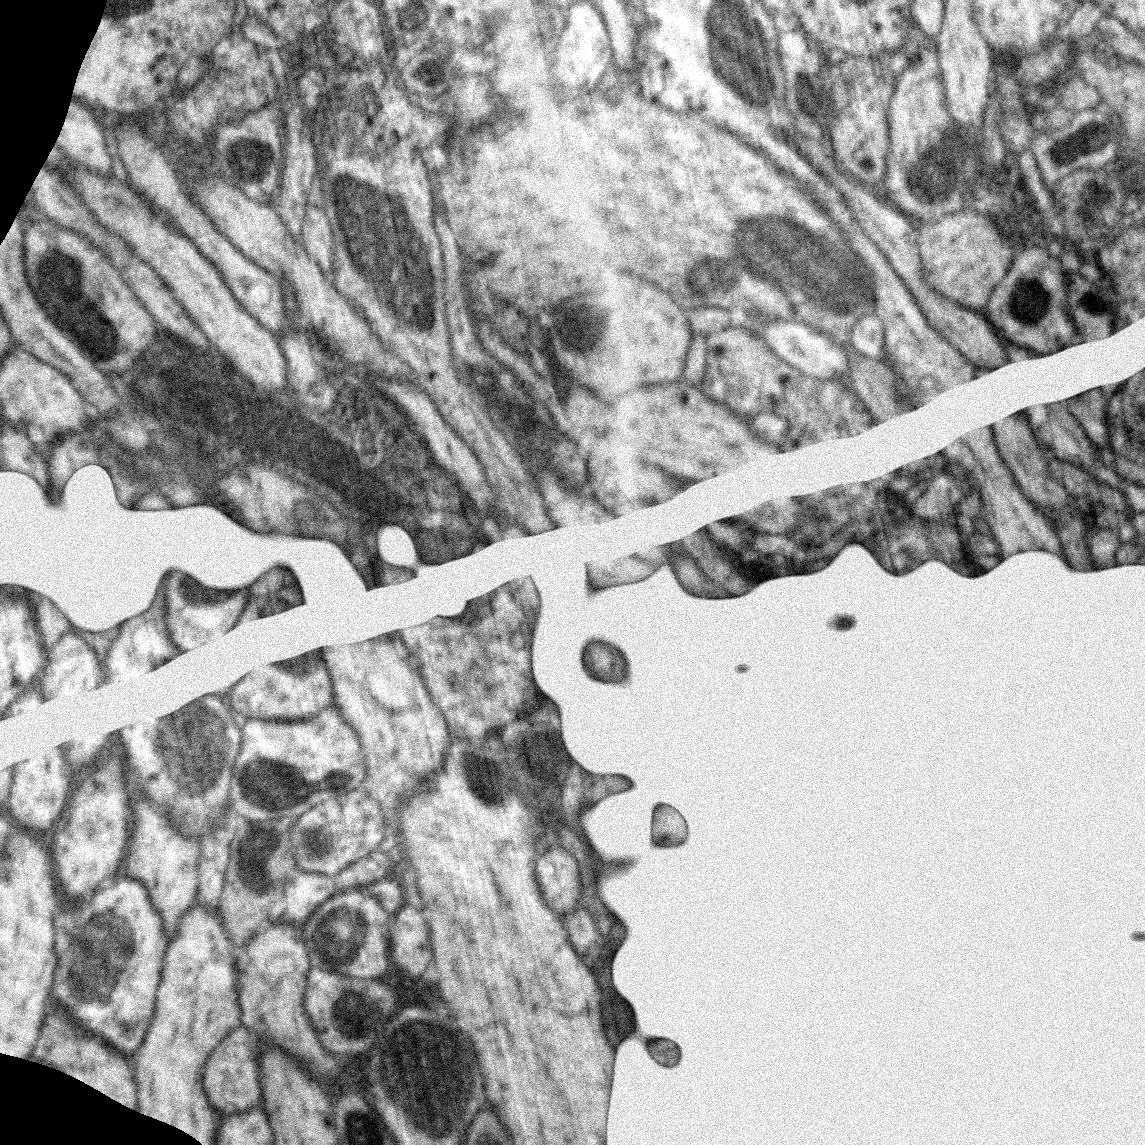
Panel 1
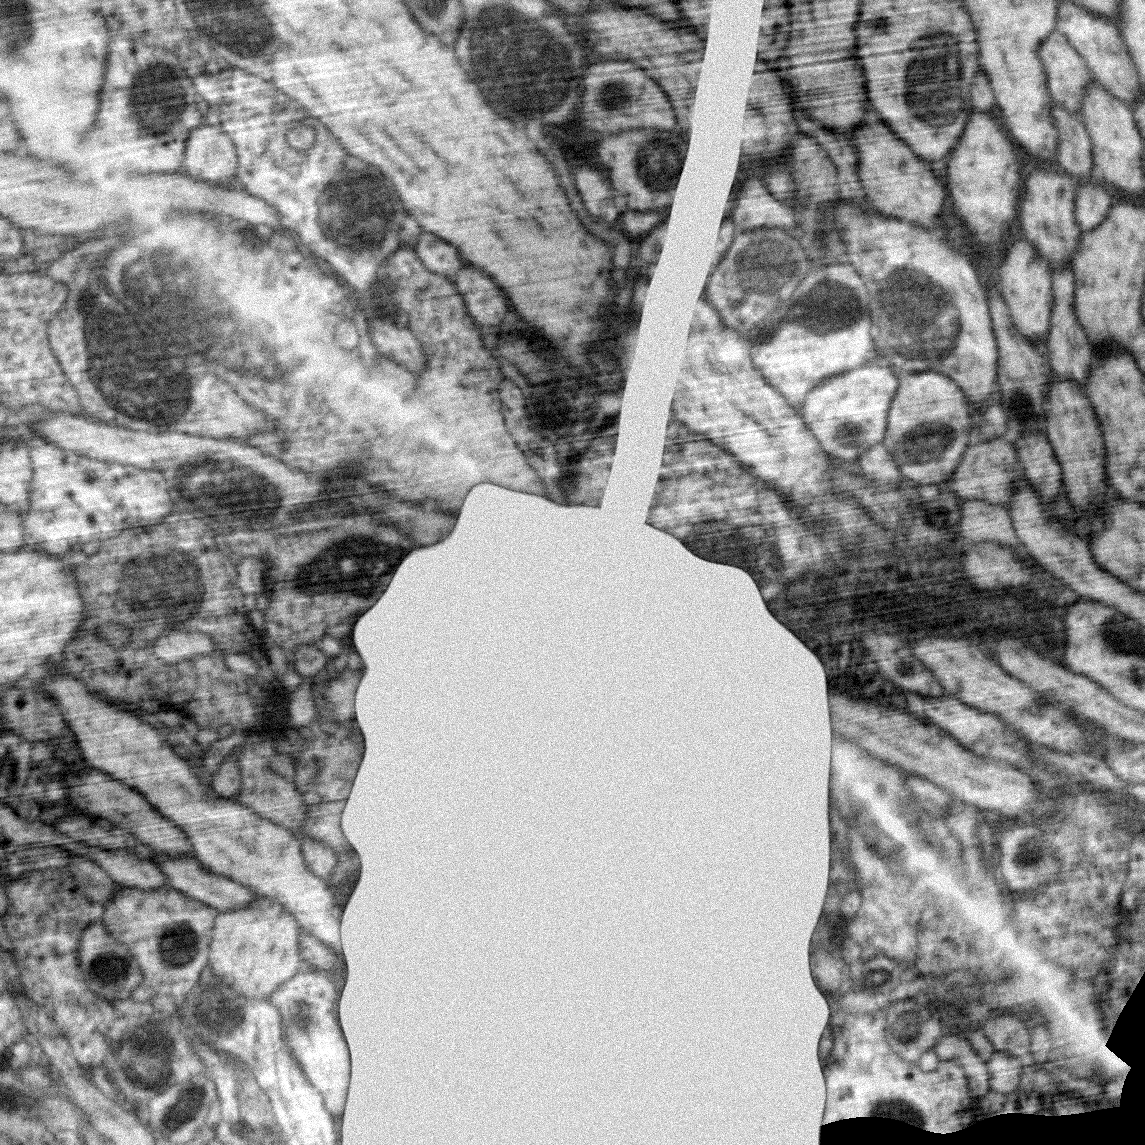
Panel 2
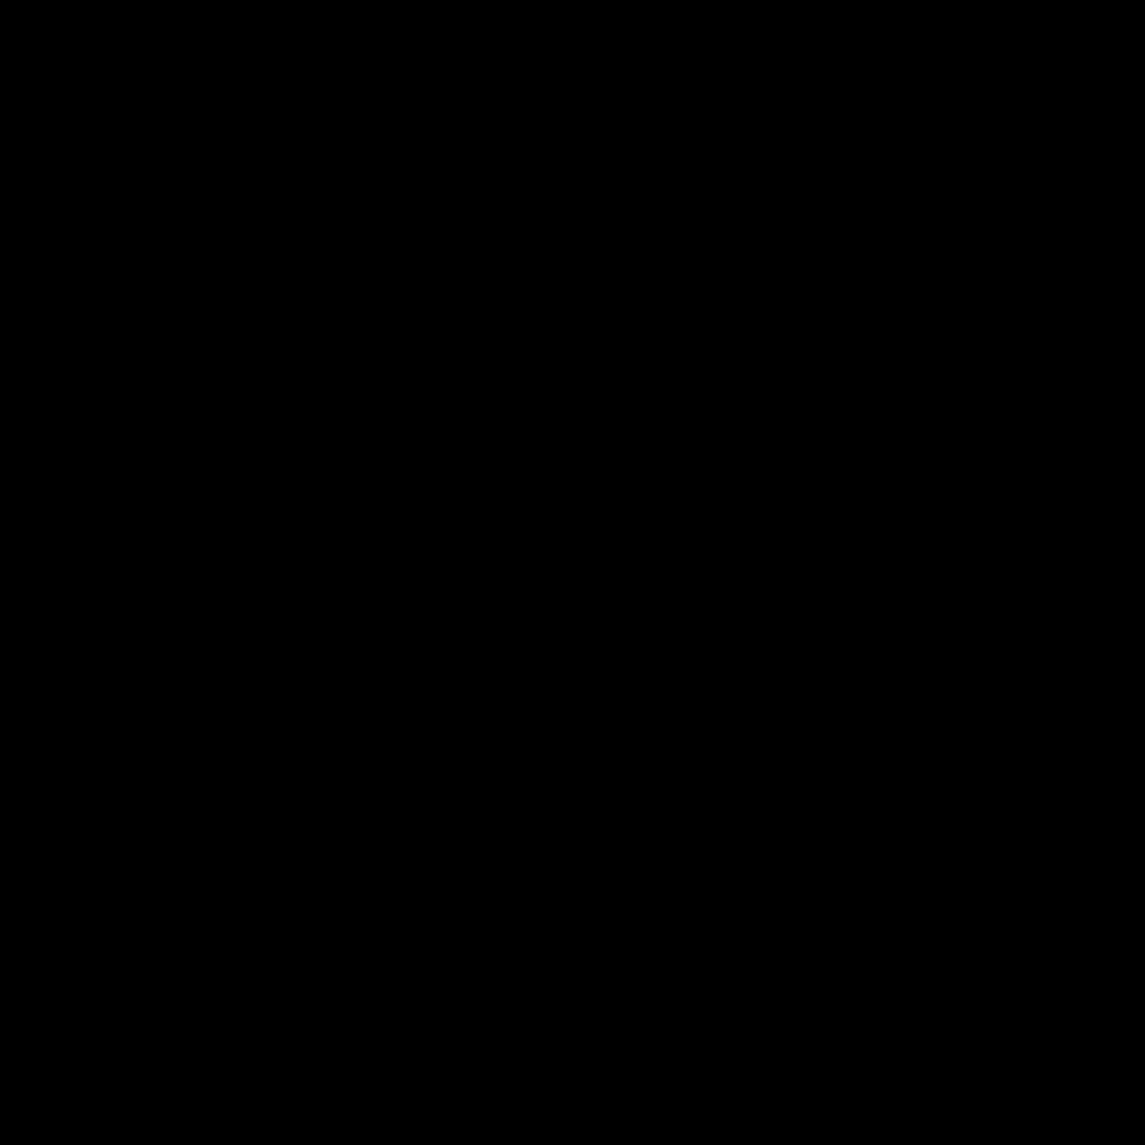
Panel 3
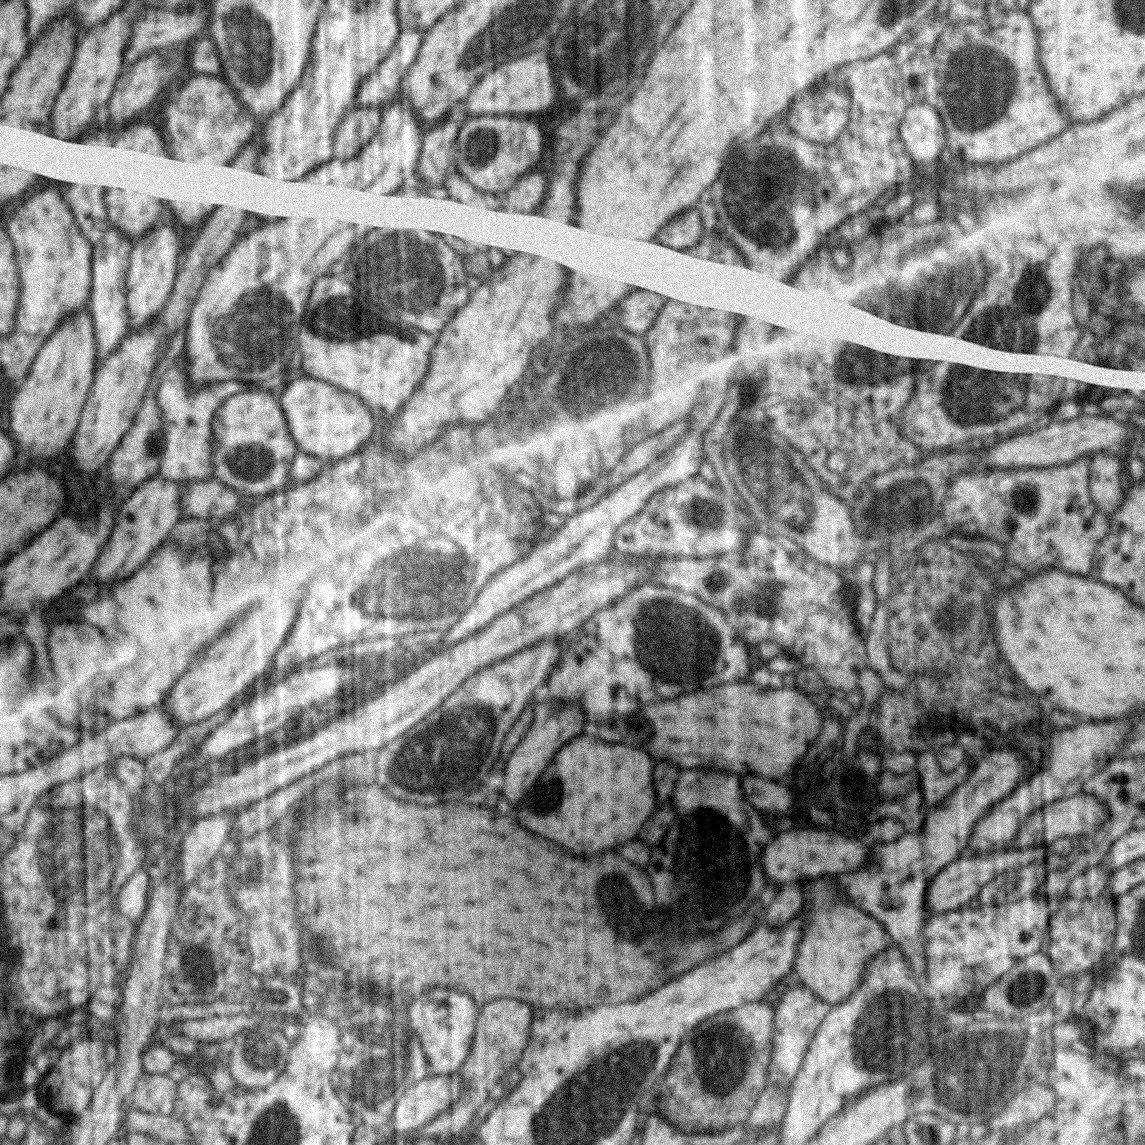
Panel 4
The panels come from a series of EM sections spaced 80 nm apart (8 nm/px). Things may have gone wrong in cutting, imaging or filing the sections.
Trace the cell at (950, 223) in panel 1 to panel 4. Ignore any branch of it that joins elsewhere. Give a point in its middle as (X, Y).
(837, 940)

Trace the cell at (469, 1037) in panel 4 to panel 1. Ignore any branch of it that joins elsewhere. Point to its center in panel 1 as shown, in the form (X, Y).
(583, 54)

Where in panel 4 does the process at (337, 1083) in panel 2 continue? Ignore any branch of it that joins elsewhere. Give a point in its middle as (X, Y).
(798, 1017)

